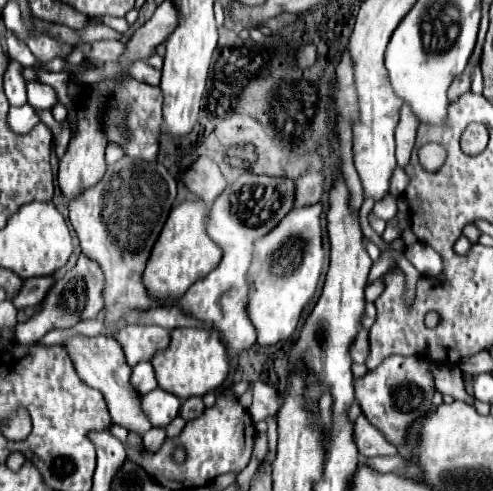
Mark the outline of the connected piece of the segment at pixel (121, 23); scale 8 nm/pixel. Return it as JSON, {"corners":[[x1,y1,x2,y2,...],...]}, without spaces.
{"corners":[[104,15,104,17,102,17,102,23,108,25,108,27,112,27,112,29,116,29,116,31,120,31,120,33,124,33,124,31,130,29,130,25,126,23,124,17,110,17,110,15]]}

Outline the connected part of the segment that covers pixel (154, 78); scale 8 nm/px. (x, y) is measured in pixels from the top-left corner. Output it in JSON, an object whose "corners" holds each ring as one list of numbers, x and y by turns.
{"corners":[[136,61,130,67,126,65,126,69,128,69,128,75,134,77,134,79,138,79,138,81,144,81,148,85,158,85,160,83,160,71,154,69,154,67,150,67,144,61]]}

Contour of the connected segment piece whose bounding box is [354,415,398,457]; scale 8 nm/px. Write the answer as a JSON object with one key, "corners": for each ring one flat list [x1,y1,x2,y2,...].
{"corners":[[364,415,354,421,354,435,358,443,358,451,362,457,374,455,396,455,396,445,392,445,382,431,378,431]]}

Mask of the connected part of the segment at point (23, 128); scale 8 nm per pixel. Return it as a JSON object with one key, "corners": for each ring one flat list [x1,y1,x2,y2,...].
{"corners":[[29,104,22,107,10,107,8,125,18,135,28,133,39,121,40,118,36,114,35,109]]}

